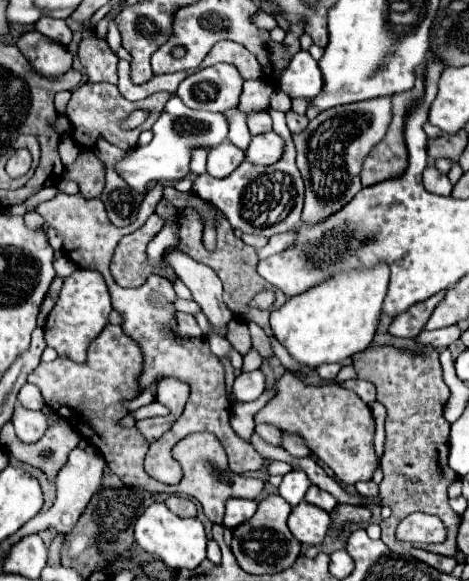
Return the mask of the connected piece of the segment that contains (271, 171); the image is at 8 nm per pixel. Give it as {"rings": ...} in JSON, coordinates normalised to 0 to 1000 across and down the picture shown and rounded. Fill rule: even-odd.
{"rings":[[[574,188],[574,198],[582,205],[582,225],[608,243],[599,277],[574,287],[535,284],[531,277],[518,277],[480,308],[458,308],[437,298],[437,301],[424,301],[412,315],[412,332],[463,353],[475,363],[475,370],[488,377],[497,394],[510,394],[518,401],[539,401],[539,404],[561,404],[561,408],[582,408],[591,401],[633,394],[642,384],[642,363],[646,363],[646,308],[629,284],[629,246],[608,215],[608,194]],[[578,363],[582,363],[582,384],[574,380]]]}

